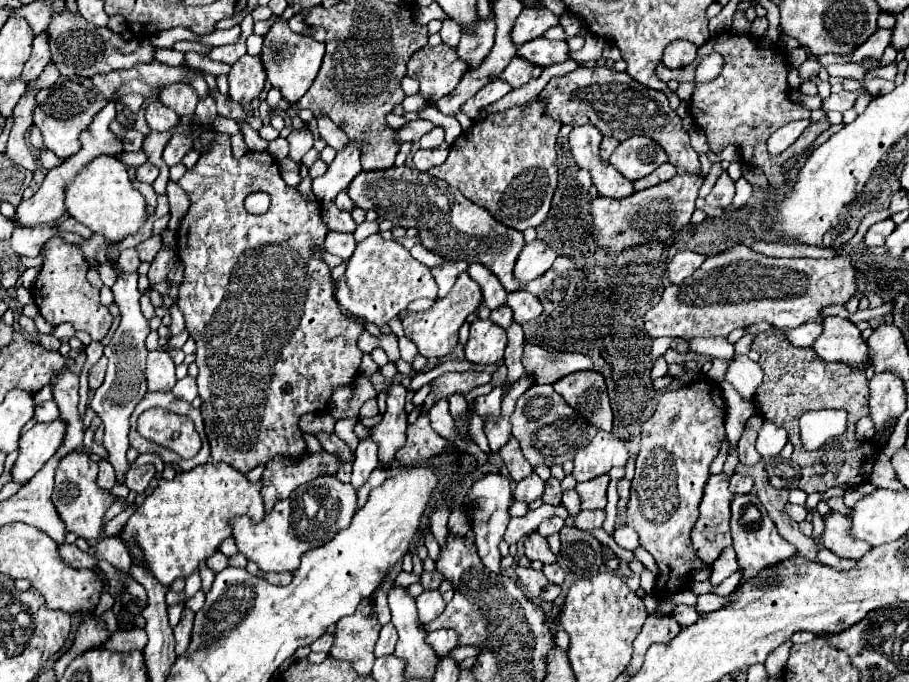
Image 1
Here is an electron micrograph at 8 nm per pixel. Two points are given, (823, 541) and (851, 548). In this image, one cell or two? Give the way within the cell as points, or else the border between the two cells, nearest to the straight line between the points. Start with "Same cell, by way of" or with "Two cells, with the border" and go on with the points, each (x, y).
Same cell, by way of (837, 540)

